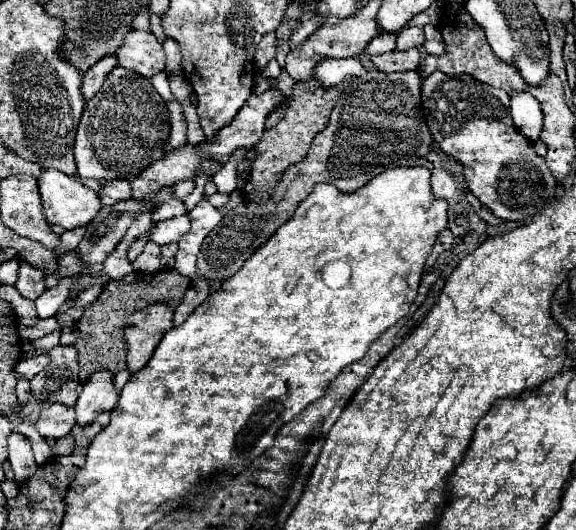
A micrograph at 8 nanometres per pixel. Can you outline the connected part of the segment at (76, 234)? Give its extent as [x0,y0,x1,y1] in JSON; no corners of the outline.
[57,226,85,256]

